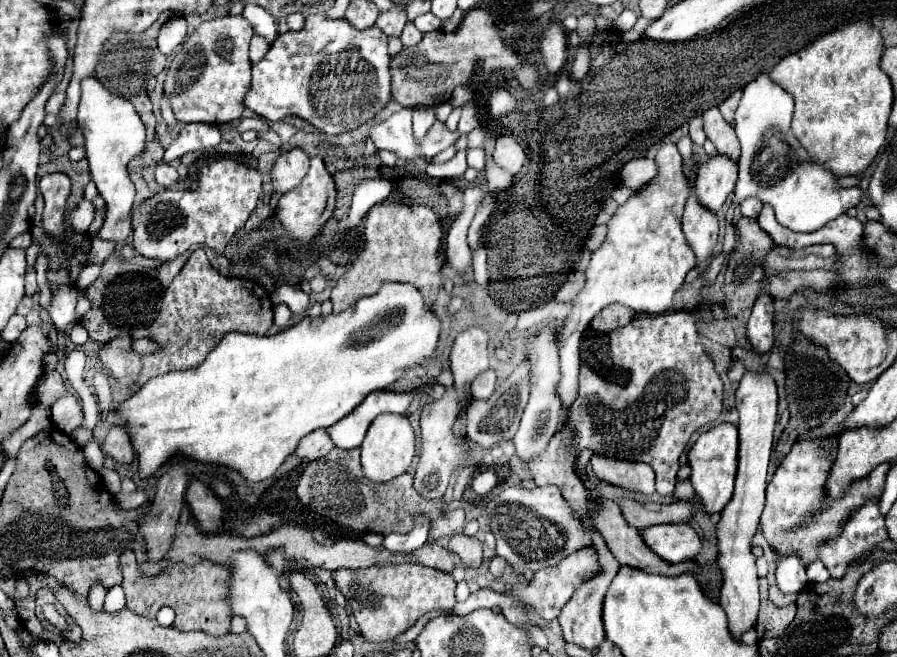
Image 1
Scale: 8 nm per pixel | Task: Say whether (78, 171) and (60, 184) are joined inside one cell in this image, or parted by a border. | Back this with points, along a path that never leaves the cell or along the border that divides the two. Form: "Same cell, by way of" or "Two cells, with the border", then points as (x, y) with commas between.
Two cells, with the border (52, 172), (60, 171), (64, 174), (67, 174), (70, 177), (71, 192), (68, 196), (65, 205), (66, 213)

